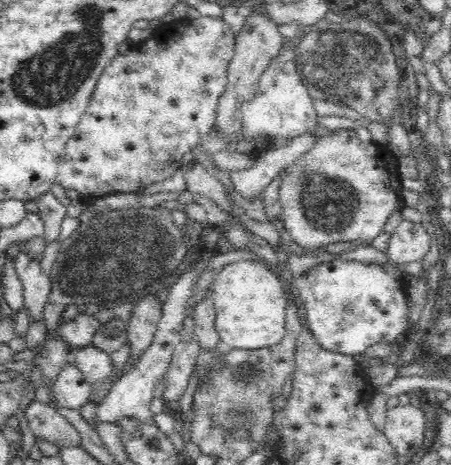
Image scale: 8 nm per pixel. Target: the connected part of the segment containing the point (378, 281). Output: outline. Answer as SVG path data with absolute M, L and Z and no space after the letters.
M337 258L312 267L306 276L294 277L290 288L294 296L297 296L305 306L305 322L318 345L330 353L354 356L364 354L374 344L386 343L395 346L396 342L409 337L411 327L408 323L410 308L406 303L407 283L401 277L386 273L380 264Z

